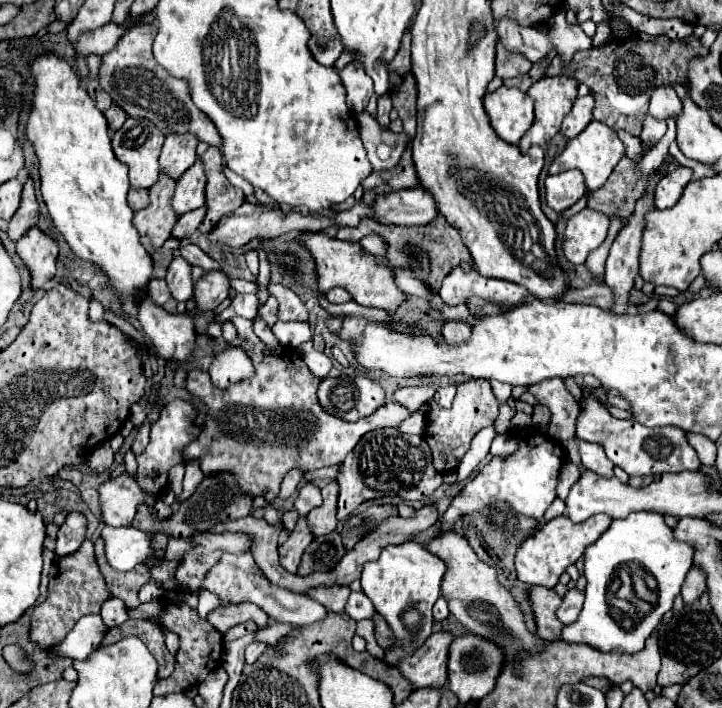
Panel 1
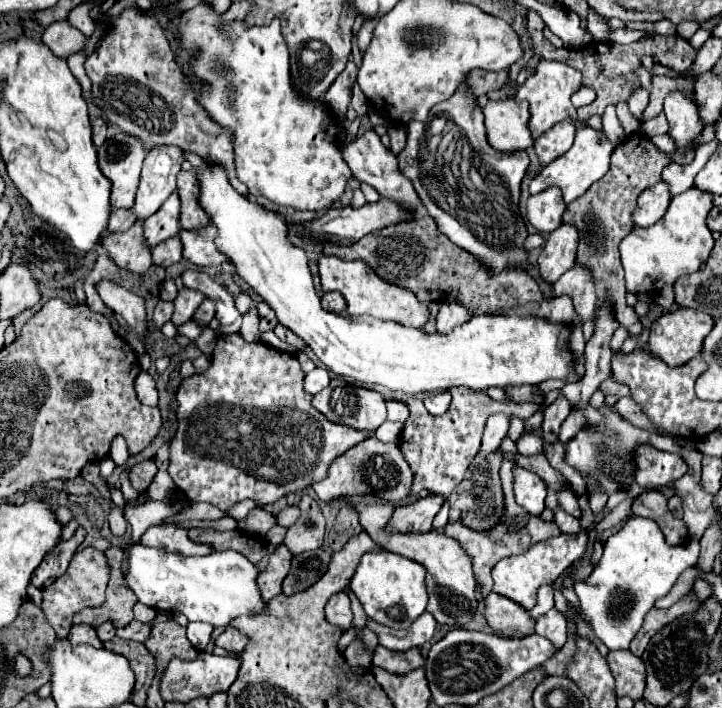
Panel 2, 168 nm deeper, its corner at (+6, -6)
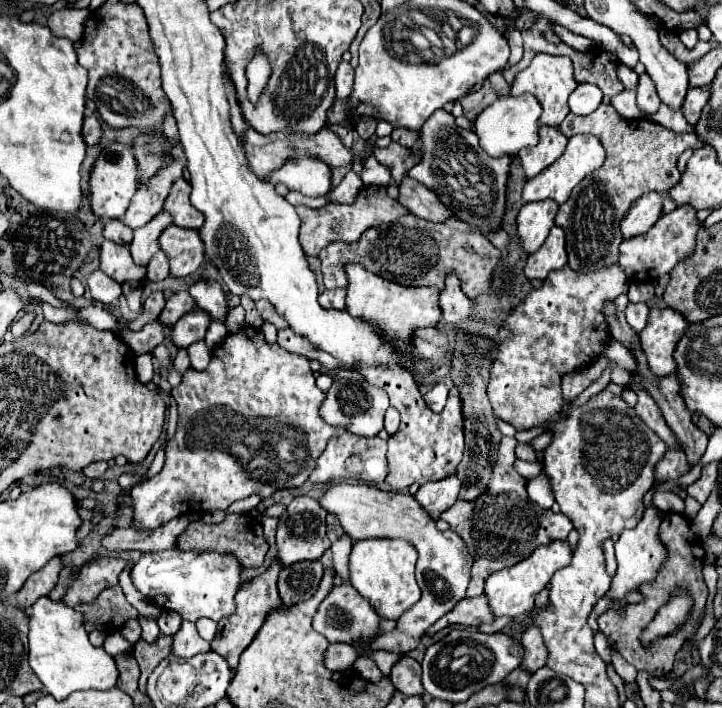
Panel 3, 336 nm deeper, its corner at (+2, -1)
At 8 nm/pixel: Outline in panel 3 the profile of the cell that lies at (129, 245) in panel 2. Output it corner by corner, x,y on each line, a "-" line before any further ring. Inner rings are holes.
104,240
100,246
100,270
106,276
118,280
118,284
128,280
142,280
146,274
142,266
132,262
128,244
114,244
110,240

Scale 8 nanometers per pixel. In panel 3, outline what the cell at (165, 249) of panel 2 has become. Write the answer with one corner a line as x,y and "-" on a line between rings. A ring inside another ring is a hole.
164,252
154,254
154,258
146,266
146,278
150,282
160,282
160,280
168,278
168,258

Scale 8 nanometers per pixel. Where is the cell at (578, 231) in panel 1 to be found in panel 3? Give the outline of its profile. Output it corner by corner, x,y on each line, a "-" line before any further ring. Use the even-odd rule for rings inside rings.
554,226
546,238
546,242
536,250
532,256
528,256
524,274
528,280
544,280
548,272
558,270
566,266
566,248
564,248
564,230
560,226

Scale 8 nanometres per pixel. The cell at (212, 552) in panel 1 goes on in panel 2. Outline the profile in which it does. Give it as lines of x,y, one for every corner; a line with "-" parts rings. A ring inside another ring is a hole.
154,525
154,527
150,527
142,535
140,543
148,545
148,547
170,551
170,553
178,553
178,555
208,555
208,553
214,553
214,547
210,547
208,543
192,541
188,537
186,529
172,527
172,525

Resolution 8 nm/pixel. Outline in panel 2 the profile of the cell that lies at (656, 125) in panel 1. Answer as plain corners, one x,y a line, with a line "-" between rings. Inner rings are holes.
638,89
630,99
628,99
628,107
630,107
630,113
632,113
632,117
636,119
636,121
642,121
642,115
644,115
644,109
648,107
648,99
650,99
650,95
648,95
648,91
646,89

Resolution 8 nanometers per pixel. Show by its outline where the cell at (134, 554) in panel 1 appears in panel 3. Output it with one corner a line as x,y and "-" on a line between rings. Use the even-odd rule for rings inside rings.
162,550
146,552
132,566
130,578
138,592
156,596
164,610
178,612
184,620
196,622
200,618
222,620
234,612
234,596
238,592
242,566
234,556
222,556
214,552
180,552

